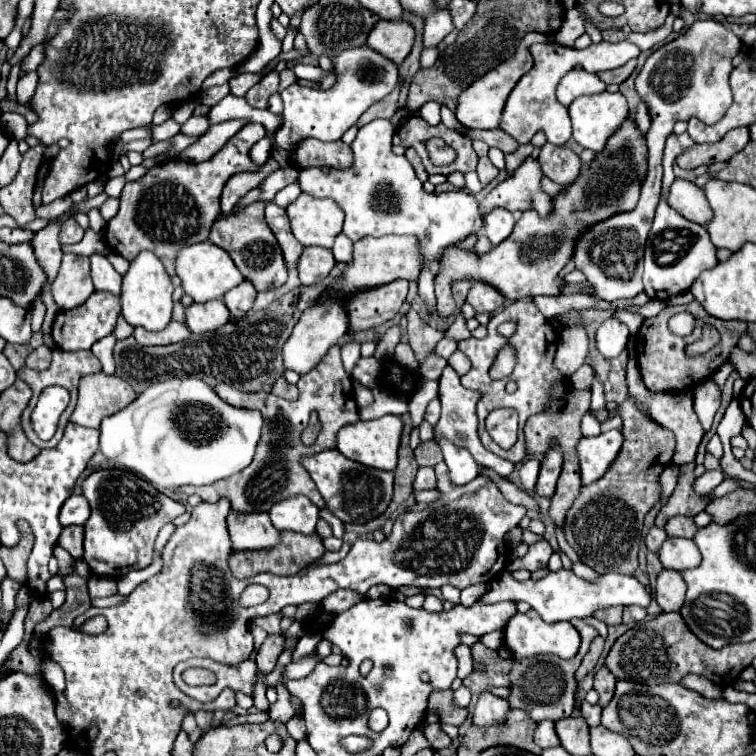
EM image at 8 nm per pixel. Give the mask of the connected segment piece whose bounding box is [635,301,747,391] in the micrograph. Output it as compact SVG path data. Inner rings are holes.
M691 301L687 305L667 305L657 317L645 319L639 333L637 333L637 361L639 361L639 369L641 369L641 377L643 383L651 389L651 391L683 391L683 389L693 389L697 387L701 381L709 379L727 359L731 349L737 345L741 333L747 331L747 323L743 321L721 321L715 319L711 315L707 315L707 311L703 311L703 307L699 307L699 301ZM681 311L689 311L695 315L697 319L697 327L695 331L687 337L687 339L663 339L663 329L667 327L667 321L671 315L681 313ZM709 323L713 325L719 333L721 333L721 341L707 351L705 355L697 355L697 357L687 357L685 355L685 347L693 341L697 341L701 337L701 329L703 325Z

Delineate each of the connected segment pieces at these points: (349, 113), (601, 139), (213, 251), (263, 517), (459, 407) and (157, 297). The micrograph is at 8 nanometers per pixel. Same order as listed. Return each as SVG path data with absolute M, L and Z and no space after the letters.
M369 45L345 49L339 55L331 57L337 83L327 91L309 91L297 83L289 85L283 97L283 127L275 135L275 143L287 151L295 149L301 139L319 139L319 141L337 141L343 133L357 123L357 119L377 101L387 97L397 85L397 65L371 49Z
M603 91L577 97L569 107L569 115L573 121L573 139L583 149L597 153L627 119L629 109L621 93Z
M209 241L195 243L191 247L183 247L183 251L179 251L179 255L177 255L175 269L177 269L177 275L181 279L181 287L185 289L187 295L193 297L193 301L221 299L229 289L243 283L243 275L235 267L233 259L221 247L215 247Z
M231 509L227 517L233 549L263 549L279 543L279 531L267 513L237 513Z
M447 365L445 371L439 379L439 399L441 399L441 405L443 405L443 413L441 413L441 419L439 423L435 425L435 435L447 435L447 439L451 439L453 443L459 443L459 447L467 447L471 451L471 455L475 457L475 461L481 465L481 467L491 467L495 469L495 473L499 473L501 477L509 477L511 471L513 471L513 463L507 461L507 459L501 459L499 455L487 451L481 441L479 441L479 435L477 435L477 413L475 413L475 405L479 401L479 391L471 391L471 389L465 389L459 381L459 375Z
M141 251L133 261L129 271L123 275L123 287L121 287L121 315L127 323L133 327L143 327L147 331L157 331L167 327L171 321L171 309L173 309L173 283L167 275L163 263L159 257L155 257L151 251Z

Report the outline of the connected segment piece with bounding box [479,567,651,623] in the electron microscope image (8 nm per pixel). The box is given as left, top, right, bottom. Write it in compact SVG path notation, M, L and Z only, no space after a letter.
M559 569L559 571L549 571L543 579L527 579L527 581L515 581L509 571L501 571L499 579L491 583L491 589L479 599L487 603L495 601L525 601L539 613L539 617L545 623L557 623L557 621L571 621L571 619L585 619L591 617L599 609L607 609L613 605L639 605L647 607L651 601L651 595L647 589L631 575L621 575L621 573L605 573L597 577L593 583L577 577L569 569Z

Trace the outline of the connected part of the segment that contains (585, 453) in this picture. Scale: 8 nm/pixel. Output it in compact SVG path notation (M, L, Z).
M607 431L597 437L583 437L577 445L577 457L579 457L579 469L581 469L581 481L583 485L593 483L599 479L607 467L615 461L615 455L619 453L619 447L623 445L621 431Z

